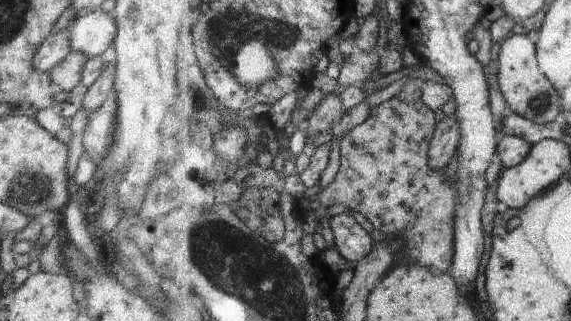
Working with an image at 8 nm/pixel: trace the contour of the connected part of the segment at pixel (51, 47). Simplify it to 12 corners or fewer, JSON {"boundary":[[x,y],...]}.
{"boundary":[[68,29],[52,30],[32,70],[48,73],[70,53]]}

